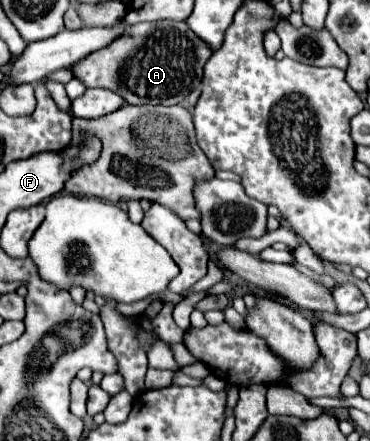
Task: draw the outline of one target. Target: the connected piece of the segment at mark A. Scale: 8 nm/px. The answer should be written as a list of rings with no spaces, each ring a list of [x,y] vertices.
[[[153,21],[125,25],[123,35],[107,47],[93,51],[79,63],[69,67],[75,79],[85,87],[101,87],[115,91],[127,103],[183,103],[185,97],[201,83],[203,67],[211,57],[211,49],[199,41],[181,21]]]

